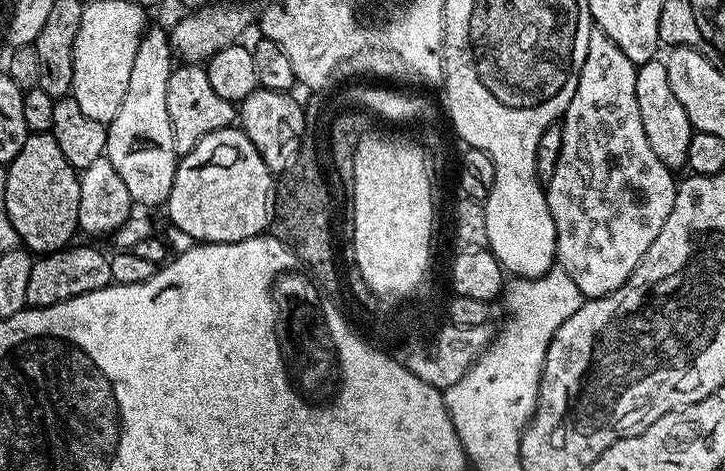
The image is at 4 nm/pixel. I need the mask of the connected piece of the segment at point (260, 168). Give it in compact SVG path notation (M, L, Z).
M239 126L231 128L223 128L222 130L214 130L214 134L206 134L206 138L202 138L202 142L198 142L198 146L194 146L194 150L190 150L190 154L179 157L176 173L174 174L174 186L170 186L170 194L166 201L166 209L168 208L168 216L172 219L172 224L180 232L185 232L192 242L231 242L234 240L245 240L246 238L254 238L261 235L265 231L264 228L268 224L268 219L274 216L274 173L266 166L266 162L262 162L262 154L258 154L258 150L254 146L254 142L250 142L250 138L244 129Z

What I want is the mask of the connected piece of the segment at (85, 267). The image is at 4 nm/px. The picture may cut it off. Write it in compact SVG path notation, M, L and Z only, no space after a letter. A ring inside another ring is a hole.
M86 244L60 248L56 252L40 254L32 261L30 279L26 285L26 305L30 308L45 308L94 290L102 290L112 283L110 256Z

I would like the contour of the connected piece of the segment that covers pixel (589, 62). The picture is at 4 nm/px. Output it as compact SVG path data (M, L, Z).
M593 27L590 34L590 46L586 46L586 62L582 62L582 70L578 74L578 86L574 90L574 98L570 98L570 106L565 110L560 129L562 130L562 150L558 154L558 166L554 170L554 178L546 185L546 195L548 198L548 205L550 206L550 214L554 218L554 230L556 231L556 258L555 263L564 269L566 274L570 274L570 278L574 278L574 286L578 286L581 297L591 298L594 296L605 296L614 290L618 290L630 278L630 274L634 274L634 270L638 266L638 262L642 262L642 258L646 254L646 250L650 250L650 242L654 242L654 238L658 238L658 230L662 230L662 225L666 222L666 218L670 218L670 210L674 210L674 198L676 197L676 185L678 183L673 169L666 167L664 163L658 158L658 154L654 154L653 148L650 147L650 142L646 138L646 130L642 130L642 114L638 114L638 98L636 97L636 69L637 65L630 62L630 58L626 58L626 54L622 54L622 50L618 50L616 45L610 37L603 32L602 29Z

